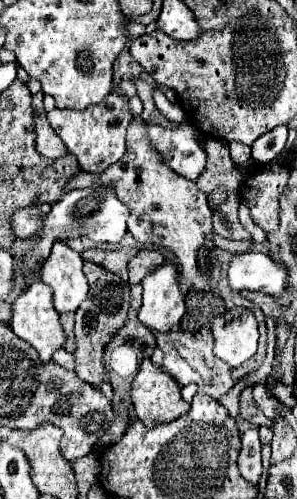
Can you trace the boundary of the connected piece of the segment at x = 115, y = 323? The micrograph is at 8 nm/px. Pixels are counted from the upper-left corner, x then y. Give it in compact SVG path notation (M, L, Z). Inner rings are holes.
M85 261L83 273L89 281L89 297L93 303L81 303L81 307L75 313L75 337L77 337L77 351L75 351L75 373L95 385L101 387L109 383L109 373L105 369L103 351L105 345L117 335L117 331L125 325L129 303L131 303L131 287L123 279L117 279L111 271L105 271L97 263Z

